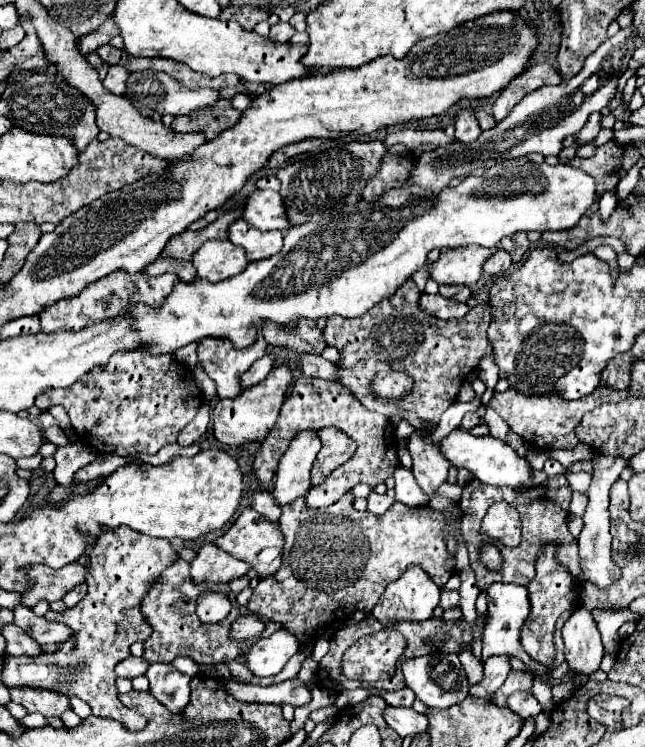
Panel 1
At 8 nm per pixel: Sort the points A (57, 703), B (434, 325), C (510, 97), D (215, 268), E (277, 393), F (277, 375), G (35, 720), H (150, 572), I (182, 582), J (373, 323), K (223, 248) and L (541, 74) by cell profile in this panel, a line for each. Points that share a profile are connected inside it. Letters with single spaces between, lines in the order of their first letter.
A
B J
C L
D K
E F
G
H
I

